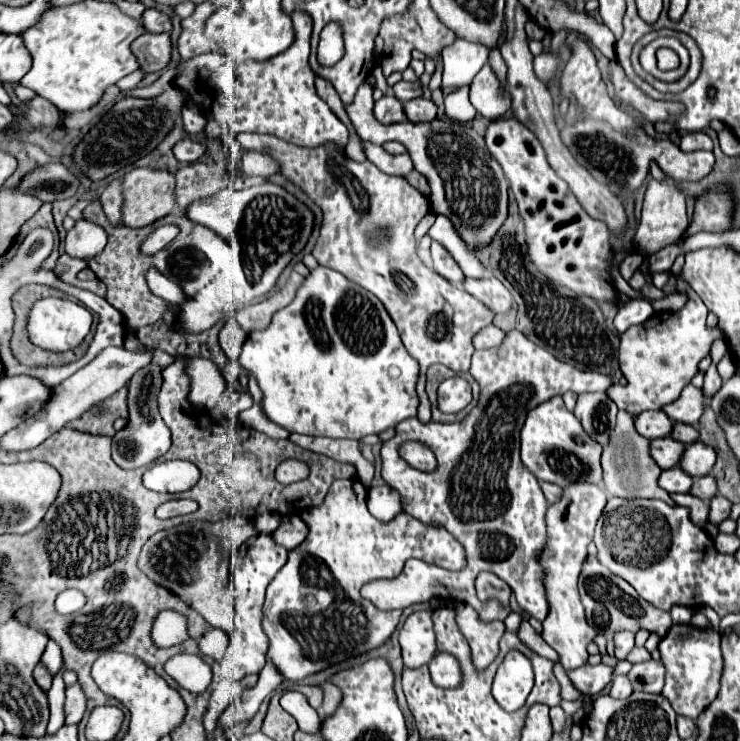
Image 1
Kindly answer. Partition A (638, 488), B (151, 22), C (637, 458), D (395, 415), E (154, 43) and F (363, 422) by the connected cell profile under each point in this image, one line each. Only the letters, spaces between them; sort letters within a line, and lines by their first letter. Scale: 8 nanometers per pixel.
A C
B
D F
E

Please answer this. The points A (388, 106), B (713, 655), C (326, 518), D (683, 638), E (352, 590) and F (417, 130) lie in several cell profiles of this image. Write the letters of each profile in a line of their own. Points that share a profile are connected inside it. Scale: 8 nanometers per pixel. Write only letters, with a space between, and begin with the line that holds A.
A
B D
C E
F

